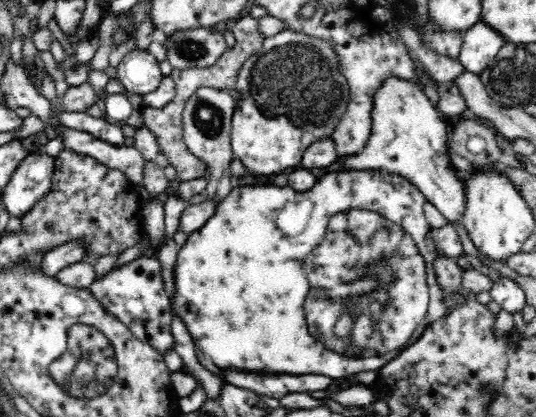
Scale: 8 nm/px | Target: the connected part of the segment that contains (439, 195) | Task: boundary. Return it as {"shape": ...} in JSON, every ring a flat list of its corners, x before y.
{"shape":[[395,77,386,79,386,83,378,89,374,97,374,107,372,107,372,133,368,143,364,148,350,157,338,158,342,164,342,170,375,170,388,175,398,175,405,178,420,190,427,203,432,204,446,218,450,224,462,223,466,212,465,185,458,178,457,170,453,167,453,158,449,153,448,127,447,121,442,119,437,108,432,103,424,91,417,85,409,81,402,81]]}

